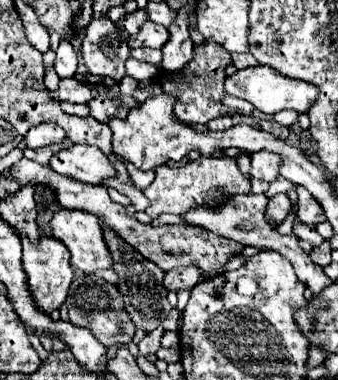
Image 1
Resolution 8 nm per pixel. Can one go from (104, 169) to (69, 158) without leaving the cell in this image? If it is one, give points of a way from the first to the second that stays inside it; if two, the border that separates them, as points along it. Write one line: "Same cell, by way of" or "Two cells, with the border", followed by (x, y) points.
Same cell, by way of (86, 160)

